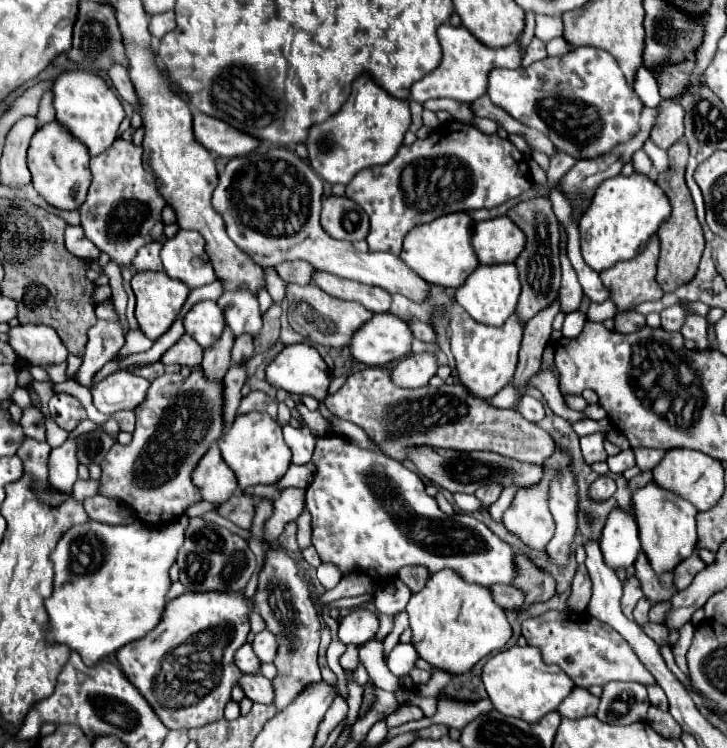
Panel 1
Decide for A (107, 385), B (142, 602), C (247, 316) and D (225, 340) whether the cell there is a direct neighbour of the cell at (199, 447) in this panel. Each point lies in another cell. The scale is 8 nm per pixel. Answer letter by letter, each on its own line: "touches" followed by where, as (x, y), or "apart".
A: touches (146, 396)
B: touches (161, 524)
C: apart
D: touches (207, 376)

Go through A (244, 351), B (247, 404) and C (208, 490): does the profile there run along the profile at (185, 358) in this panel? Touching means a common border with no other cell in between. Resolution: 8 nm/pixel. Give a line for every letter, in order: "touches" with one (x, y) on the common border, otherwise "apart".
A: apart
B: apart
C: apart

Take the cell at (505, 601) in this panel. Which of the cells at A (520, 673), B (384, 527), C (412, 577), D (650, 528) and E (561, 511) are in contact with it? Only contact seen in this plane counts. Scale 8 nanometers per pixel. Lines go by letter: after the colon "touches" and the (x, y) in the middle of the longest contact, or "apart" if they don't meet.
A: apart
B: touches (502, 584)
C: apart
D: apart
E: apart

